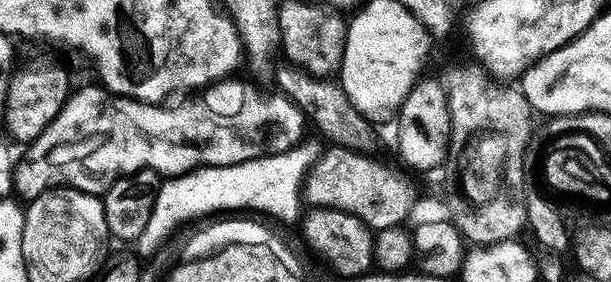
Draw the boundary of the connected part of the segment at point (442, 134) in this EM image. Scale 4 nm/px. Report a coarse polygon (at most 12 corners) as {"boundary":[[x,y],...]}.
{"boundary":[[422,77],[396,115],[397,150],[433,170],[448,156],[444,81]]}

